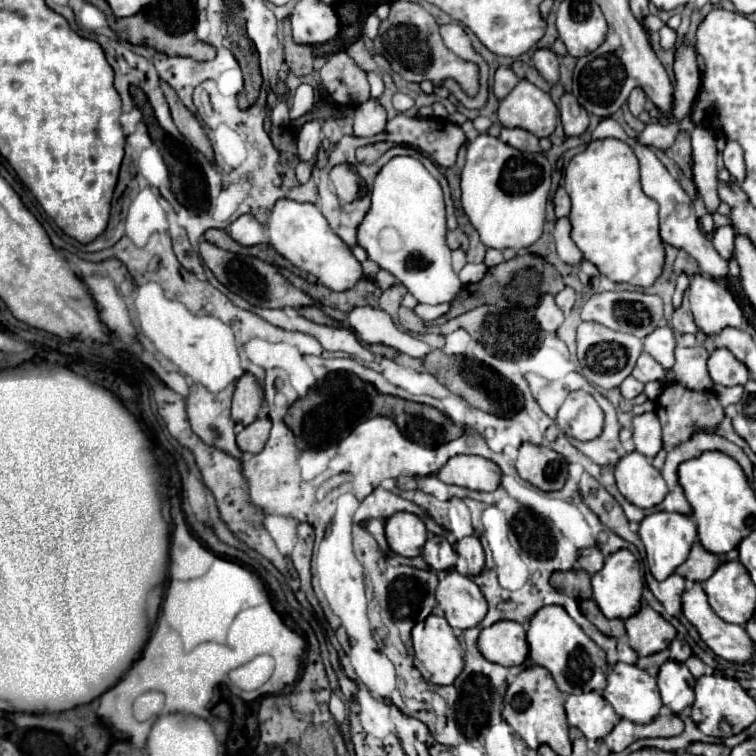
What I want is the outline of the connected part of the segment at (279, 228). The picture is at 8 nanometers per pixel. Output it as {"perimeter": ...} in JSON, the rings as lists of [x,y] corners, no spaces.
{"perimeter":[[[282,198],[274,204],[272,214],[268,218],[268,234],[270,244],[294,266],[300,270],[306,270],[318,278],[320,284],[324,284],[330,290],[342,292],[354,284],[354,280],[362,278],[360,262],[348,252],[348,246],[340,236],[334,234],[328,220],[322,216],[320,208],[316,204],[302,204],[296,200]]]}

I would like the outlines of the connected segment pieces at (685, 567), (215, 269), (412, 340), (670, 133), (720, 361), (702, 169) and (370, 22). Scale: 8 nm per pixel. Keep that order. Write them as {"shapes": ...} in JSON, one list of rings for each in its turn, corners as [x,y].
{"shapes":[[[[696,542],[692,546],[692,550],[690,550],[688,560],[684,564],[680,564],[676,568],[676,572],[682,578],[690,580],[690,582],[704,582],[704,580],[708,580],[714,574],[714,570],[718,566],[720,566],[720,558],[716,554],[712,554],[712,552],[706,552],[702,548],[702,544]]],[[[206,240],[200,242],[200,256],[204,260],[204,264],[212,270],[212,274],[216,276],[216,280],[220,284],[224,284],[230,292],[242,296],[246,302],[260,306],[260,308],[302,308],[302,306],[312,306],[316,304],[308,294],[304,294],[302,290],[298,290],[296,286],[292,286],[280,272],[276,266],[254,258],[254,256],[238,256],[232,252],[226,252]]],[[[358,306],[348,314],[348,326],[356,332],[358,340],[364,344],[384,344],[398,352],[404,352],[412,358],[424,358],[430,352],[430,346],[420,342],[416,336],[402,332],[392,318],[372,306]]],[[[690,118],[678,122],[678,124],[668,124],[668,126],[662,126],[662,124],[646,124],[644,132],[638,136],[638,142],[640,144],[646,144],[646,146],[654,146],[654,148],[660,148],[660,150],[666,150],[672,146],[676,134],[680,130],[692,130],[694,124],[690,122]]],[[[718,348],[708,358],[708,372],[714,384],[720,386],[736,386],[748,382],[748,370],[744,364],[738,364],[734,356],[726,348]]],[[[694,128],[692,130],[692,160],[694,160],[694,182],[700,188],[700,196],[706,204],[706,210],[710,214],[716,212],[720,200],[716,194],[716,184],[718,184],[718,170],[716,170],[716,160],[718,160],[718,148],[714,136],[706,132],[706,128]]],[[[370,14],[364,22],[364,34],[374,40],[374,36],[378,34],[378,26],[380,26],[380,18],[376,14]]]]}

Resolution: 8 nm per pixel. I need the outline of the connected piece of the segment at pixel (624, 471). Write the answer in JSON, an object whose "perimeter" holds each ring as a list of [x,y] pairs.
{"perimeter":[[[640,452],[626,454],[616,464],[614,476],[622,496],[638,508],[654,508],[668,492],[662,474]]]}

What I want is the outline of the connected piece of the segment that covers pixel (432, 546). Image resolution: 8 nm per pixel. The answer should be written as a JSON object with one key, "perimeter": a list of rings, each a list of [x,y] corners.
{"perimeter":[[[430,536],[424,544],[422,558],[434,568],[434,570],[452,570],[456,564],[458,554],[454,552],[452,544],[442,536]]]}

